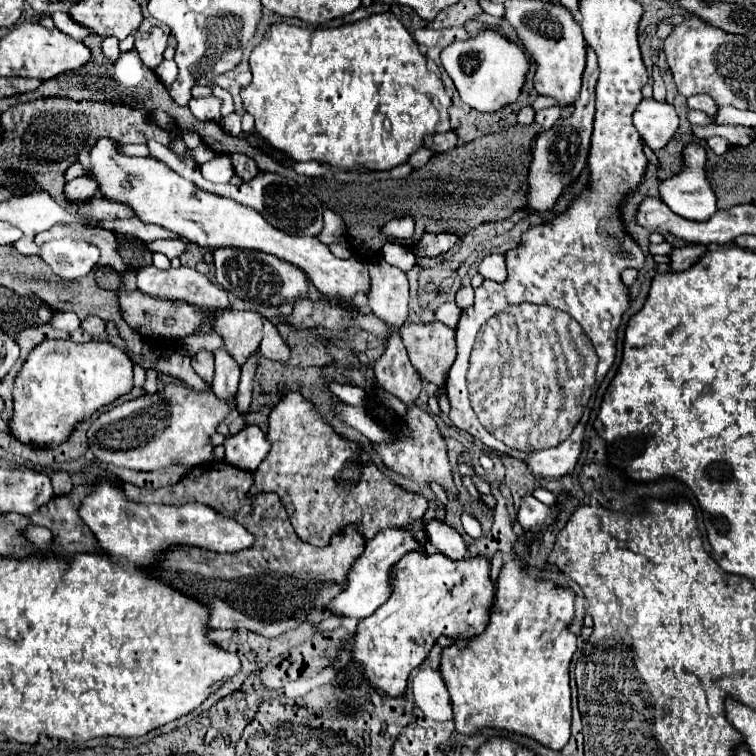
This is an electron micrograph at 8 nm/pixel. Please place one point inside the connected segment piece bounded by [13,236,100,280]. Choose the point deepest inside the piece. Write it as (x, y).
(71, 259)

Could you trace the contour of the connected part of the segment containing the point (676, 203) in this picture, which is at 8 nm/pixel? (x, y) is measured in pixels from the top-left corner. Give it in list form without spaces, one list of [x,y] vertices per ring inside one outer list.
[[[694,142],[686,144],[684,150],[682,150],[680,170],[672,178],[660,182],[658,192],[660,192],[662,202],[674,214],[678,214],[686,220],[698,220],[698,222],[708,220],[716,212],[716,196],[710,188],[710,180],[706,180],[706,150],[700,144],[694,144]]]

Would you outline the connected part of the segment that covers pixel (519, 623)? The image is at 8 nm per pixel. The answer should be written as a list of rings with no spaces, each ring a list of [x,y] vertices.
[[[530,532],[516,540],[514,558],[504,564],[498,576],[498,588],[502,588],[502,596],[496,596],[494,612],[490,616],[486,632],[468,640],[456,640],[448,648],[444,648],[440,670],[452,698],[454,724],[458,732],[472,734],[484,726],[494,726],[500,730],[526,734],[558,750],[570,740],[570,660],[578,646],[576,634],[572,634],[568,628],[574,620],[576,592],[548,580],[532,578],[528,574],[524,558],[530,554],[534,544],[538,542],[530,538]]]

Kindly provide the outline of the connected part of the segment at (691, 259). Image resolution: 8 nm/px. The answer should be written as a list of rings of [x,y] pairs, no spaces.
[[[688,244],[688,246],[682,246],[682,248],[674,248],[668,256],[670,256],[670,270],[672,272],[682,272],[682,270],[688,270],[692,264],[698,262],[698,258],[706,252],[706,246],[694,246],[694,244]]]

